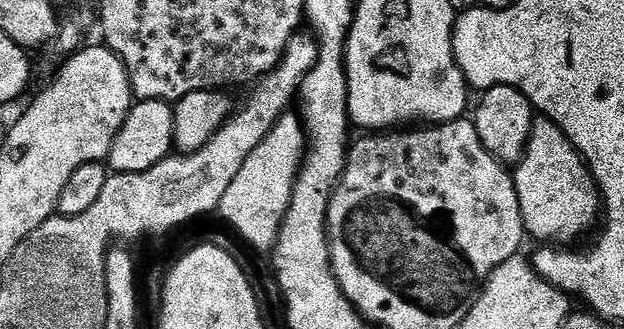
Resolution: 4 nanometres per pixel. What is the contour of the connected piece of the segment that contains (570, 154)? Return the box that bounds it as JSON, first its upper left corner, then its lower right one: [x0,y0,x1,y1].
[512,117,603,245]

